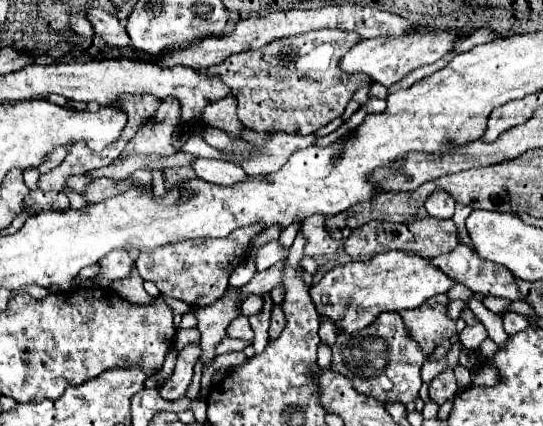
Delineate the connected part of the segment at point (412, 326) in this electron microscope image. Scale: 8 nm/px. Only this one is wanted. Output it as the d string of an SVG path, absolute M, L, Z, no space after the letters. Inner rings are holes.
M447 295L433 297L417 309L401 311L409 335L421 345L421 349L437 359L443 357L451 345L449 337L455 337L455 321L445 315Z

